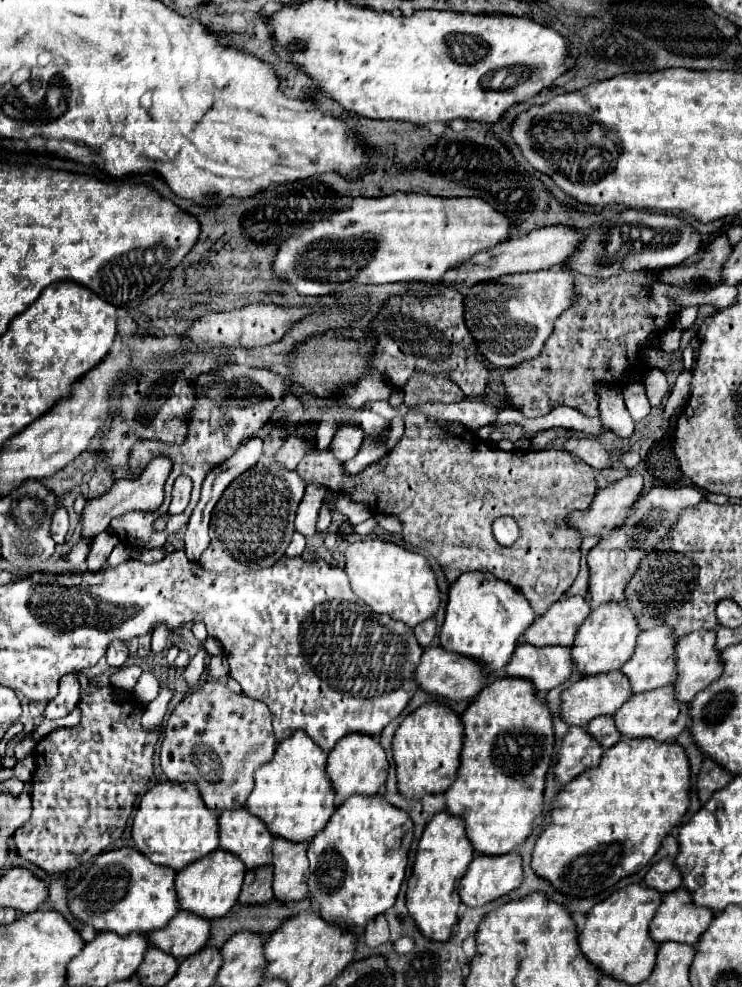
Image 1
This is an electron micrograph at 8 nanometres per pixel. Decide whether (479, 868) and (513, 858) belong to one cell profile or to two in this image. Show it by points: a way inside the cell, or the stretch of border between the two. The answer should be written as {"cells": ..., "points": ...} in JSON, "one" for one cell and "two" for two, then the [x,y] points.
{"cells":"one","points":[[484,863]]}

